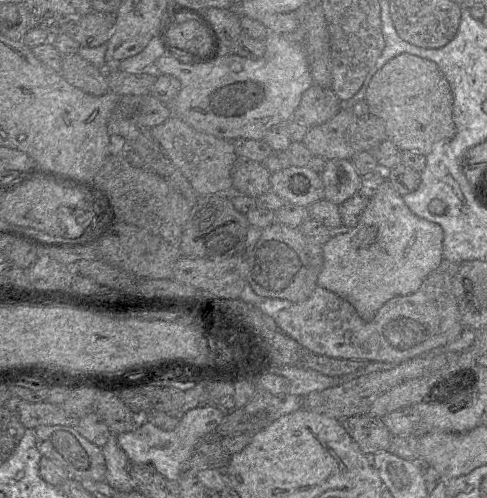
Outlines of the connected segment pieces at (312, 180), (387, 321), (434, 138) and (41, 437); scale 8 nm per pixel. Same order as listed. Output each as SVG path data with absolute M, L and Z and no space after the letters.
M289 166L270 176L271 191L285 204L308 207L325 199L324 184L320 174L309 167Z
M443 259L415 293L388 300L371 321L364 321L348 301L320 286L316 287L307 300L277 312L273 319L285 334L316 355L400 364L453 342L465 329L460 319L456 298L452 293L452 278L457 273L459 265L460 263Z
M408 53L392 58L375 74L364 100L370 114L383 120L387 139L400 151L427 156L437 143L456 134L450 84L438 65L428 59Z
M45 425L35 429L36 447L42 457L61 465L69 479L104 481L106 463L102 449L84 438L75 426Z

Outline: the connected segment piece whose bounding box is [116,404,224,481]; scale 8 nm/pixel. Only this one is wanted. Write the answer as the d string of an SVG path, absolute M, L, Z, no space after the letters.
M211 404L197 407L183 414L175 429L162 430L147 420L137 420L133 430L116 436L121 449L129 462L137 465L151 465L158 473L170 481L179 481L181 464L195 452L197 442L215 431L222 422L224 414Z

